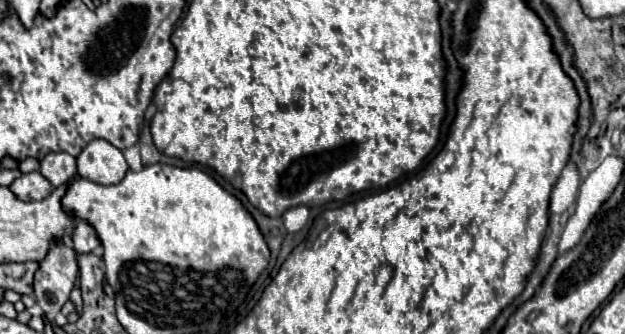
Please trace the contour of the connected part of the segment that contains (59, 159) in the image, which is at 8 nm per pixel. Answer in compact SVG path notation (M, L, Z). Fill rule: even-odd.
M51 152L41 160L39 172L57 188L77 176L77 162L67 152Z

